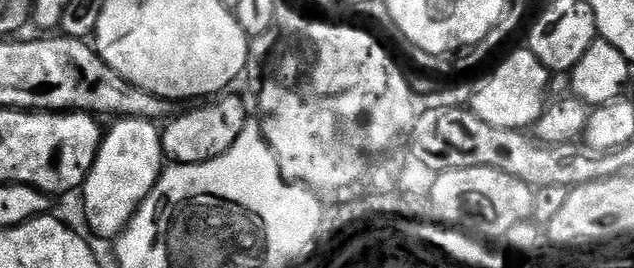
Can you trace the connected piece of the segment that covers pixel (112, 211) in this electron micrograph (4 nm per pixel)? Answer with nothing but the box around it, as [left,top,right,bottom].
[85,118,166,241]

